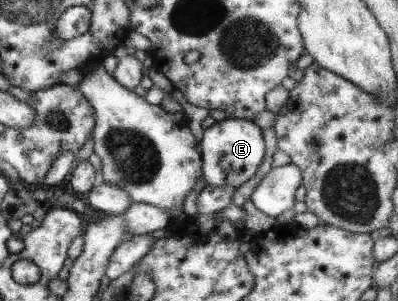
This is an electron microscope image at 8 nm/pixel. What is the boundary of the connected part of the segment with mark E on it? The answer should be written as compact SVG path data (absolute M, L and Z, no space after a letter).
M241 119L220 120L203 131L200 141L201 174L206 185L226 185L237 188L256 172L264 158L264 141L261 129L252 121Z

